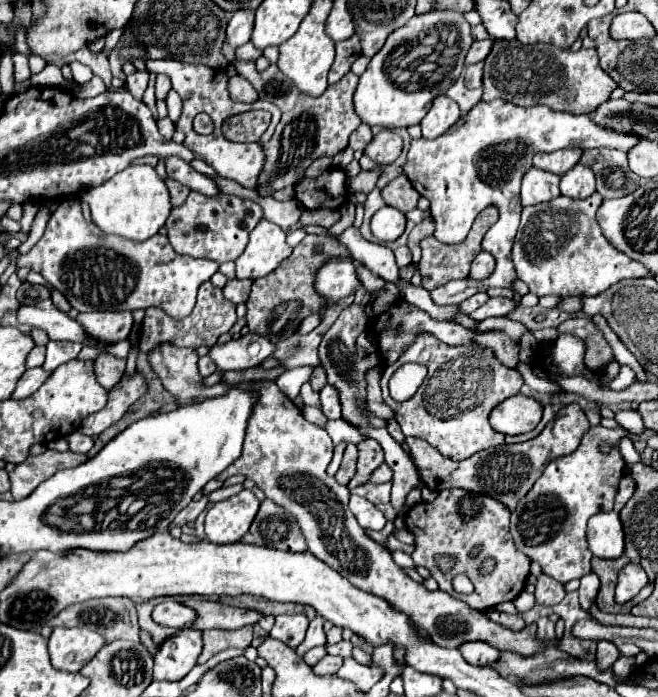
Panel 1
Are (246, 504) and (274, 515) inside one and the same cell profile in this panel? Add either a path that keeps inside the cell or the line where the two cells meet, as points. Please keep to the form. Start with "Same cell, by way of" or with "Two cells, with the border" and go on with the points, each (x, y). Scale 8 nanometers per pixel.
Two cells, with the border (241, 541), (241, 538), (248, 533), (259, 511), (260, 501)

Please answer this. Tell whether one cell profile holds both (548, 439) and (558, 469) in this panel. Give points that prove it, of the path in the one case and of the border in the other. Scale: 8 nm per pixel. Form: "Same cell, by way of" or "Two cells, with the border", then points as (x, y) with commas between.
Two cells, with the border (512, 513), (515, 511), (517, 504), (529, 493), (535, 482), (542, 476), (547, 464), (557, 458), (561, 458), (561, 456), (573, 454), (590, 428)

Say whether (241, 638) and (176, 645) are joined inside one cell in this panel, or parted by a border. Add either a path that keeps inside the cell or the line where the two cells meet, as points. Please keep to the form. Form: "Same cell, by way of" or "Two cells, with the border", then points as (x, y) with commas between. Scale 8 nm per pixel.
Two cells, with the border (197, 663), (197, 660), (201, 655), (203, 647), (202, 631)

